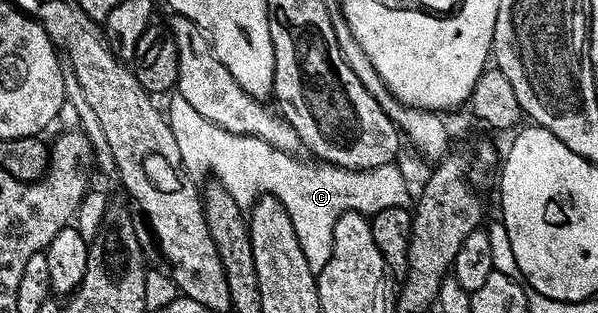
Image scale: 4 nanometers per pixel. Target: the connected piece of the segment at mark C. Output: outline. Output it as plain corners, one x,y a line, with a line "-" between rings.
178,92
170,100
167,119
189,176
198,177
202,168
211,170
216,175
216,181
224,185
243,210
253,207
263,196
274,196
283,202
284,208
291,215
300,245
307,254
307,262
311,262
313,272
320,274
327,262
331,262
334,230
341,216
355,212
372,218
385,209
410,205
409,184
400,165
388,164
367,172
347,171
324,162
312,162
307,166
290,153
275,150
262,139
231,134
207,122

